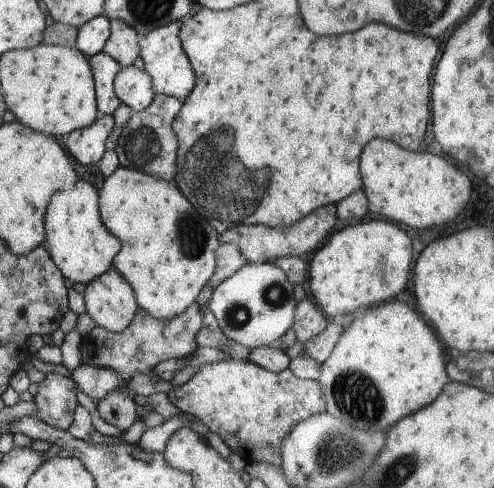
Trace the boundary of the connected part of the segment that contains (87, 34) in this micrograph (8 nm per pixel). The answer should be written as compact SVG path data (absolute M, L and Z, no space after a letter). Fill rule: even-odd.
M99 16L94 20L87 21L87 24L78 29L76 49L79 49L79 52L85 54L88 59L102 52L110 37L111 23L107 17Z

